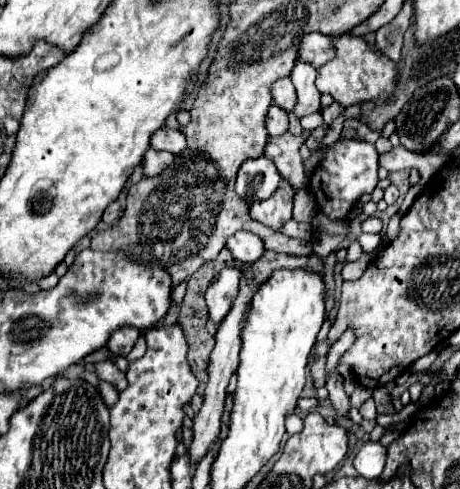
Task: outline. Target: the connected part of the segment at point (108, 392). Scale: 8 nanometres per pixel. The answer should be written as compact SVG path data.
M100 381L100 383L98 383L98 393L100 393L100 397L106 401L106 405L112 405L114 401L118 401L118 391L116 391L114 385L108 383L108 381Z

